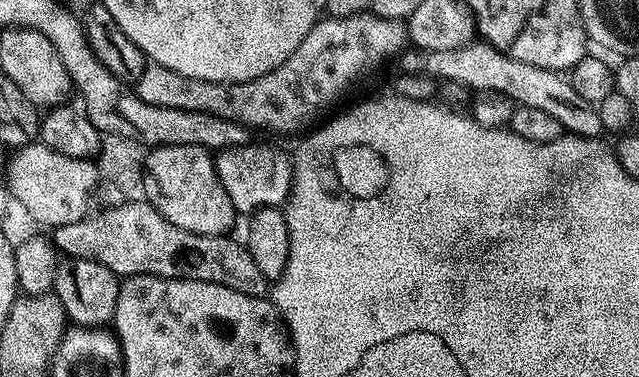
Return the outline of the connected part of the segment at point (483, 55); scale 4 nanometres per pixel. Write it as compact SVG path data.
M477 39L463 47L455 47L451 51L405 51L400 54L400 68L407 73L424 73L426 77L441 81L463 83L471 91L499 91L507 95L517 105L539 107L539 111L547 111L555 119L559 119L562 130L574 137L600 138L603 130L596 108L588 101L579 99L569 85L568 80L560 72L552 69L540 69L531 63L519 63L519 59L511 59L500 53L493 45L486 45Z

